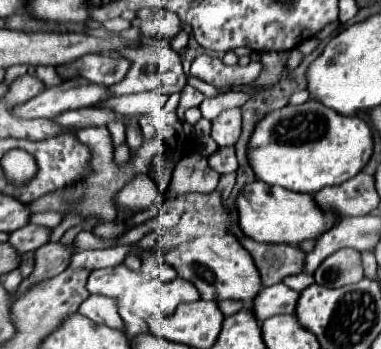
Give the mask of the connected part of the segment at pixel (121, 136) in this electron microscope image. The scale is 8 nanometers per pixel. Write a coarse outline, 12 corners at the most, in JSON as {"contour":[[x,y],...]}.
{"contour":[[108,124],[114,148],[126,140],[122,124]]}

